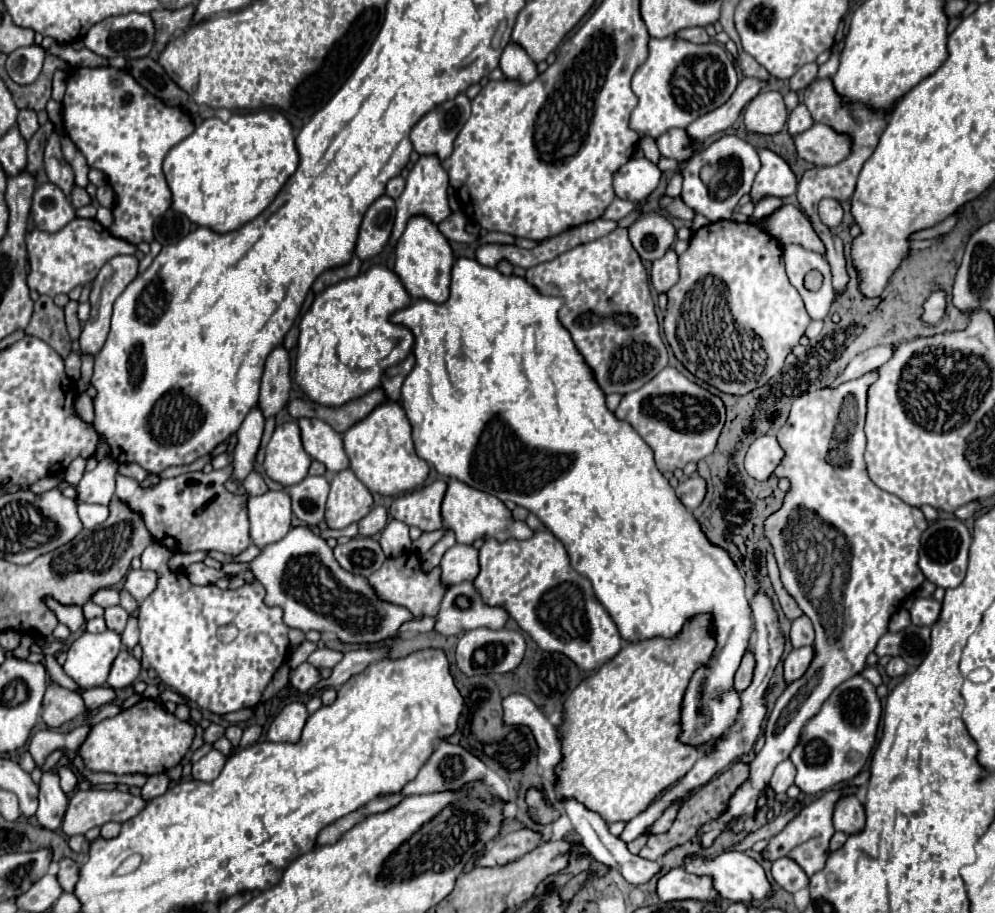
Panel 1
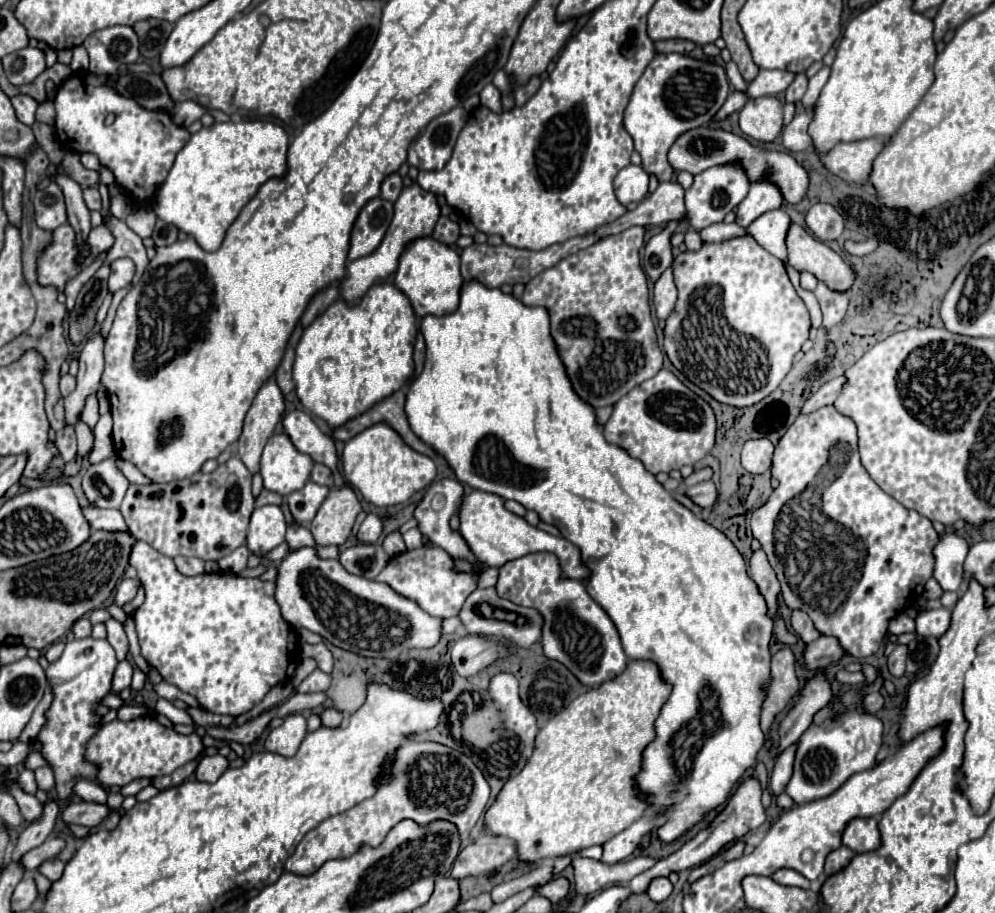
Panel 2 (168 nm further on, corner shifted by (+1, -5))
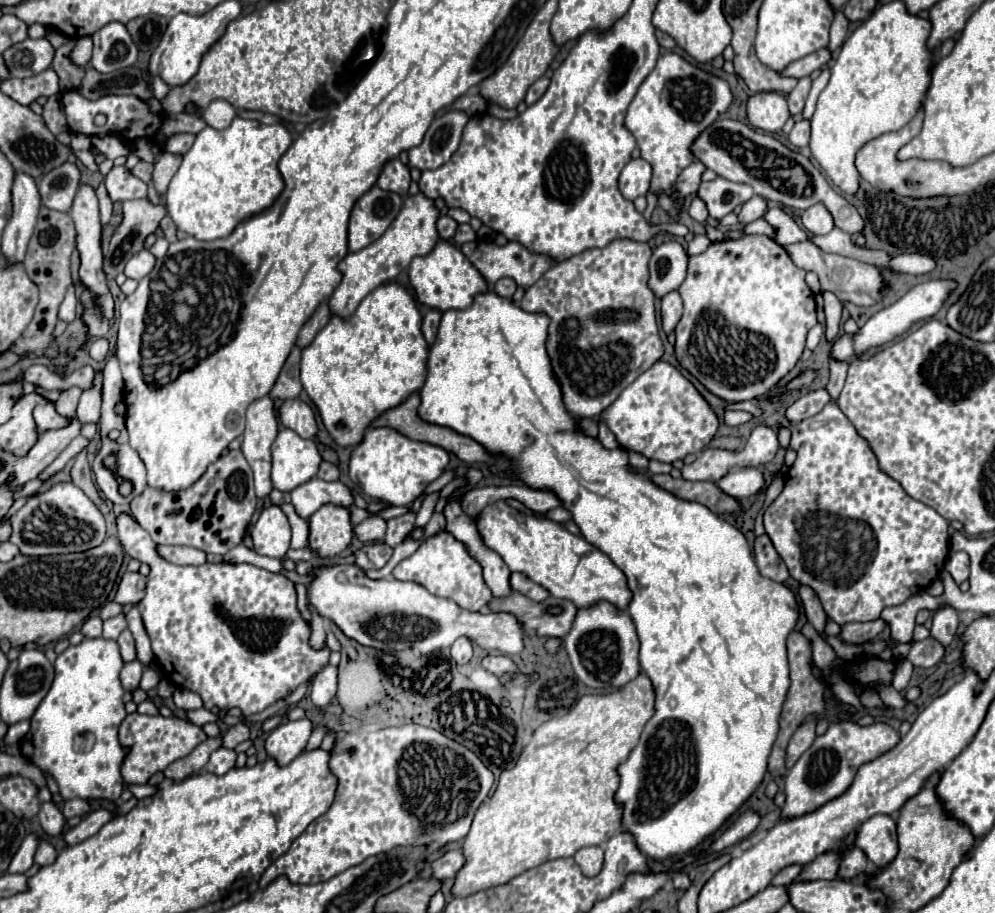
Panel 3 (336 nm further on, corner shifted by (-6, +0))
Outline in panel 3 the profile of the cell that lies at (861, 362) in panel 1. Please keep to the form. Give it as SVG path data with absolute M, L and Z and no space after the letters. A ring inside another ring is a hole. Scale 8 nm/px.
M826 389L810 391L810 393L802 395L798 401L794 401L794 403L786 409L786 419L788 419L790 423L798 423L798 421L802 421L802 419L808 419L808 417L820 413L828 401L830 401L830 395L828 395Z

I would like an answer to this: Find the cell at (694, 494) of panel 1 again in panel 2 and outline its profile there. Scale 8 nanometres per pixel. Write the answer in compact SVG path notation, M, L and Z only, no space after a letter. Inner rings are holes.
M707 480L707 482L699 482L695 486L685 488L685 496L689 496L693 504L697 504L701 510L709 510L717 500L717 490L715 490L715 484Z

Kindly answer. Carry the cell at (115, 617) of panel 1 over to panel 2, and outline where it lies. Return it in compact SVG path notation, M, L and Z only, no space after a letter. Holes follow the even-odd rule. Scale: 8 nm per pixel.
M109 618L109 620L105 622L105 626L107 626L107 640L109 640L109 644L115 648L117 658L123 660L125 654L127 654L127 650L129 650L129 644L127 644L127 636L125 636L123 624L117 622L117 620L113 620L113 618Z

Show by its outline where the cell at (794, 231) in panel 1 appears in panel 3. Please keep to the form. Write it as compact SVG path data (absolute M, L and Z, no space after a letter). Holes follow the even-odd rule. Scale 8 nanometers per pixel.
M804 241L804 243L794 243L794 245L786 245L784 247L790 255L790 259L794 261L796 267L804 269L804 271L814 271L820 279L820 293L824 291L832 291L842 303L850 301L854 305L876 305L882 299L882 289L888 287L888 283L884 283L882 271L874 265L850 259L850 257L842 257L842 255L834 255L834 253L824 253L820 251L816 245Z

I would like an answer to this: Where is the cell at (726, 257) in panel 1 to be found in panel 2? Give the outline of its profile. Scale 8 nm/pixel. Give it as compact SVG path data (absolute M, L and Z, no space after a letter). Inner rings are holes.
M745 234L745 236L737 236L737 238L731 238L731 240L723 240L723 242L713 242L713 244L703 244L701 250L697 252L681 252L675 262L673 262L673 274L675 274L675 284L677 284L677 290L679 290L679 298L677 298L677 304L671 312L671 316L667 318L665 322L665 342L663 342L663 348L669 356L669 360L673 362L673 366L683 372L693 384L697 384L701 390L705 390L709 396L713 396L715 400L723 402L723 404L731 404L731 406L753 406L757 404L759 400L763 400L765 396L769 396L777 386L779 382L787 376L787 372L791 370L791 362L793 362L793 356L801 350L803 342L809 338L809 330L811 330L811 320L809 320L809 310L805 306L805 302L799 298L799 294L795 292L793 284L789 282L787 278L787 272L785 272L785 266L779 258L771 256L765 248L761 248L753 236Z

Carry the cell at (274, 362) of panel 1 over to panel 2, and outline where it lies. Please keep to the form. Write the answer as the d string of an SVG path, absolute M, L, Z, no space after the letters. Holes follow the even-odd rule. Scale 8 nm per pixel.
M271 376L257 392L251 410L247 412L243 434L237 442L237 454L251 474L259 472L261 452L269 436L273 434L275 426L279 424L283 410L285 410L285 402L283 402L281 388L277 386L275 376Z

